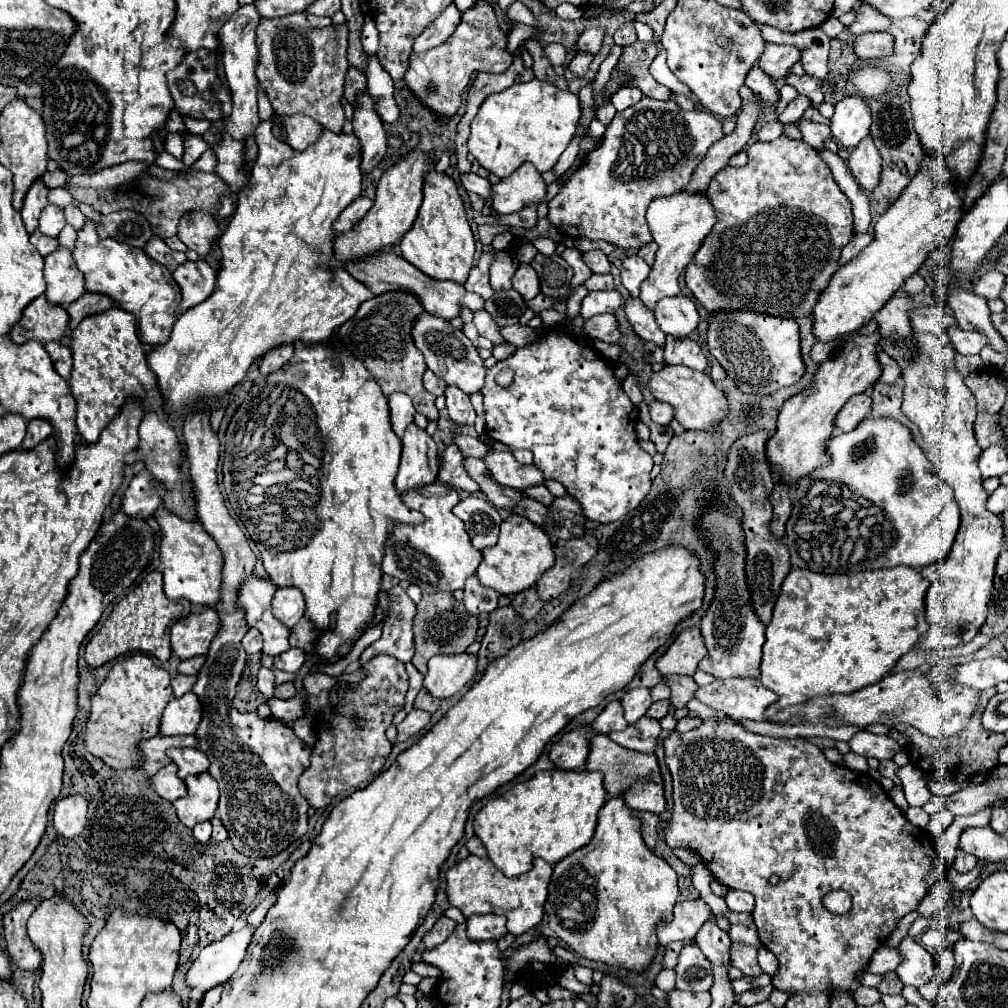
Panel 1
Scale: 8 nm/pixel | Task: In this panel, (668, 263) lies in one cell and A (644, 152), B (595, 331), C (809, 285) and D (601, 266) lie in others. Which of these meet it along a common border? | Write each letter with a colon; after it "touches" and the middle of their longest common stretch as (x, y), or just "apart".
A: touches (648, 205)
B: apart
C: touches (710, 231)
D: apart

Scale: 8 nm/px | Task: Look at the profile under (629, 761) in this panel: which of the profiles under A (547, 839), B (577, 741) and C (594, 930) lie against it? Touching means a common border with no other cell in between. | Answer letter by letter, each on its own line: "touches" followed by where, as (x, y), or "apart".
A: touches (602, 778)
B: touches (589, 749)
C: touches (624, 800)

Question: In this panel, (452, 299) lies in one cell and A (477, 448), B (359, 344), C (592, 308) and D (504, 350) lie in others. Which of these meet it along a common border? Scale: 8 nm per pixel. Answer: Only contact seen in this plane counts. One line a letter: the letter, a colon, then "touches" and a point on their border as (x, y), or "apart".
A: apart
B: touches (409, 293)
C: apart
D: apart

